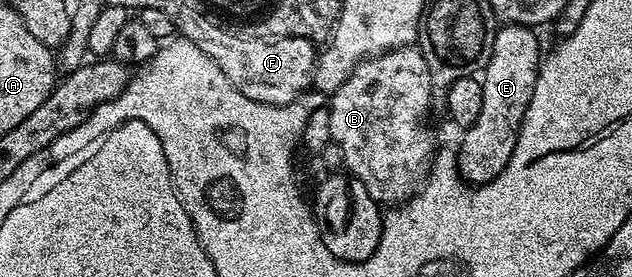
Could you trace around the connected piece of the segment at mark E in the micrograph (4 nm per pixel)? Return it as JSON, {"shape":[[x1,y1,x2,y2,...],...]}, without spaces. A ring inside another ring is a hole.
{"shape":[[508,23,499,26,494,35,492,57,480,75,484,93,480,117,461,132,462,144,456,147,459,176,471,185,493,181,506,168,516,149,518,130,522,128,528,101,532,101,540,66,538,39,534,34,531,28]]}

